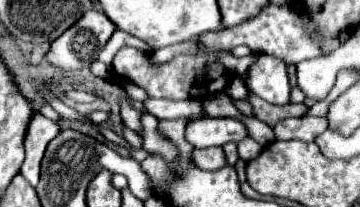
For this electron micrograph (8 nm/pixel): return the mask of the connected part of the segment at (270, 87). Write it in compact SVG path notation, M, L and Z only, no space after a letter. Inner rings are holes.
M259 56L255 64L243 74L243 82L249 94L255 94L271 104L289 102L289 78L287 66L279 58Z

